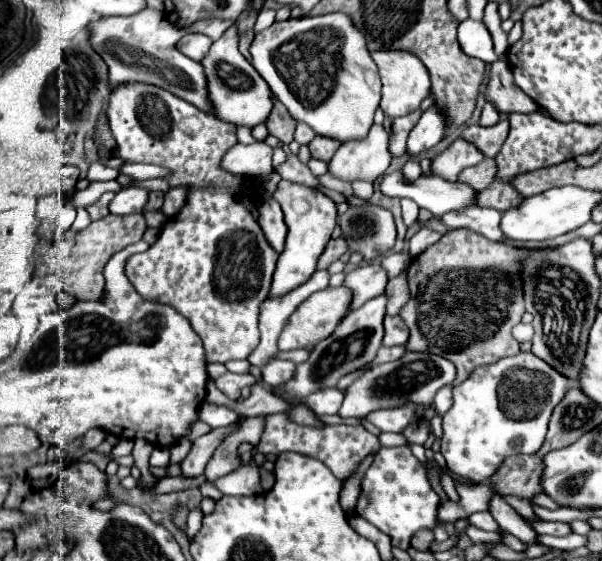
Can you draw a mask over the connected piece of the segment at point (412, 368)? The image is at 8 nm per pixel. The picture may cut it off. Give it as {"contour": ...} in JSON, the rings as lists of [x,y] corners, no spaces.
{"contour":[[[405,352],[395,362],[371,366],[353,384],[349,384],[347,390],[343,392],[345,400],[339,408],[339,416],[361,420],[375,410],[401,408],[407,402],[419,404],[419,406],[431,406],[437,390],[451,384],[453,380],[455,380],[455,366],[449,360],[435,356],[435,354],[425,354],[425,352],[419,352],[419,354]]]}

